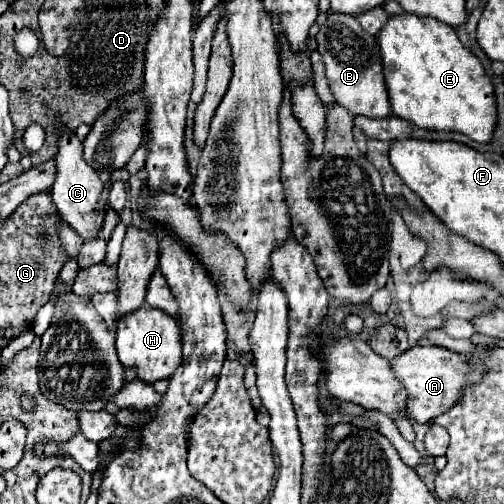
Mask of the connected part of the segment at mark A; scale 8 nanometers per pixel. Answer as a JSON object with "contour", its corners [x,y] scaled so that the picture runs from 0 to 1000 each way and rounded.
{"contour":[[[819,687],[800,706],[792,706],[792,714],[780,714],[776,726],[780,738],[788,738],[792,758],[804,770],[812,770],[815,786],[815,810],[808,810],[812,829],[835,841],[855,841],[867,825],[895,813],[919,786],[919,774],[927,766],[950,762],[966,742],[962,726],[946,726],[927,706],[895,698],[875,687]]]}

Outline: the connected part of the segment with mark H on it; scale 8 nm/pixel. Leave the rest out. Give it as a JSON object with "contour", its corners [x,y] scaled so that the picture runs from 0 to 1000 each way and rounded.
{"contour":[[[292,607],[232,639],[228,687],[240,722],[248,730],[268,730],[268,754],[280,754],[288,762],[308,762],[312,754],[335,754],[363,718],[359,655],[351,635],[331,627],[327,619],[300,615]]]}

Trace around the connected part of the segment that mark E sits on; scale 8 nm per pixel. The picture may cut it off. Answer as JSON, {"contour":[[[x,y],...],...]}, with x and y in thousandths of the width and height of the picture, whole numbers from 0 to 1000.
{"contour":[[[776,32],[768,56],[748,71],[764,159],[772,179],[772,198],[780,210],[780,226],[831,250],[863,262],[911,262],[931,270],[950,286],[970,286],[978,274],[978,258],[986,246],[986,198],[982,175],[970,151],[958,139],[958,127],[942,107],[935,107],[907,75],[903,60],[887,48],[871,48],[871,40],[831,40],[831,32]]]}

